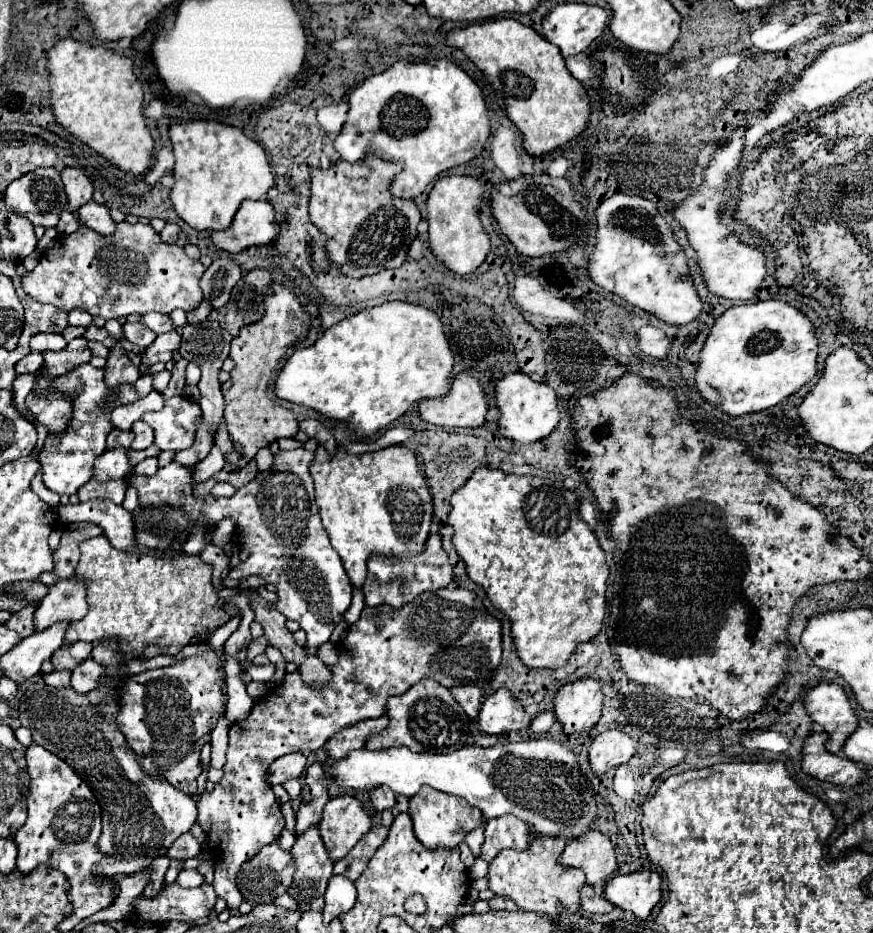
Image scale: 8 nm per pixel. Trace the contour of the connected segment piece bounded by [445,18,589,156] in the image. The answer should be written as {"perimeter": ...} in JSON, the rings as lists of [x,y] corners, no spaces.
{"perimeter":[[[497,18],[453,28],[447,32],[445,44],[463,50],[487,76],[487,82],[497,92],[497,104],[505,100],[505,114],[519,128],[527,154],[541,156],[551,152],[587,128],[589,98],[585,88],[569,74],[561,52],[533,28],[513,18]]]}

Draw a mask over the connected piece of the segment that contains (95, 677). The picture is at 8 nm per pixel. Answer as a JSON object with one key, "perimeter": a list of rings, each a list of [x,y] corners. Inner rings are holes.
{"perimeter":[[[89,658],[73,670],[71,676],[73,690],[79,694],[87,694],[93,688],[97,688],[97,684],[101,684],[101,676],[105,676],[105,668],[101,668],[95,660]]]}

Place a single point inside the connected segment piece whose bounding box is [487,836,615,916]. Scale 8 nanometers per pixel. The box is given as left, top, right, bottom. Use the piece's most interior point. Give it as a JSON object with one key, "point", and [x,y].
{"point":[532,879]}

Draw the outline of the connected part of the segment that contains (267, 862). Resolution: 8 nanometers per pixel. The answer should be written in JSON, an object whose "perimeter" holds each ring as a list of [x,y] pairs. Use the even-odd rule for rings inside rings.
{"perimeter":[[[273,842],[261,852],[245,862],[237,874],[237,884],[243,898],[257,904],[271,904],[277,896],[287,892],[293,878],[293,858],[289,852],[279,848],[279,842]]]}

